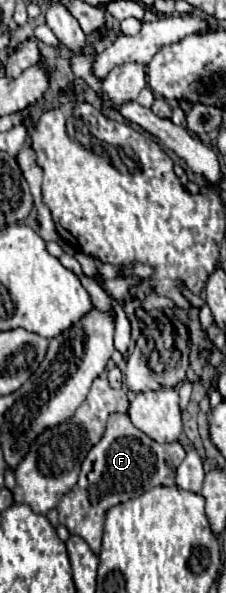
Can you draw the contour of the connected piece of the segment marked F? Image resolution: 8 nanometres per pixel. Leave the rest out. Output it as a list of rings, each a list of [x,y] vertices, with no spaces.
[[[112,415],[106,435],[88,451],[86,459],[82,461],[78,483],[58,503],[60,523],[66,525],[72,535],[84,537],[90,549],[98,555],[106,511],[118,503],[142,495],[144,491],[150,491],[156,485],[174,485],[178,463],[174,453],[180,453],[180,459],[184,459],[182,451],[184,449],[178,443],[160,445],[152,441],[146,433],[132,425],[128,415]]]

